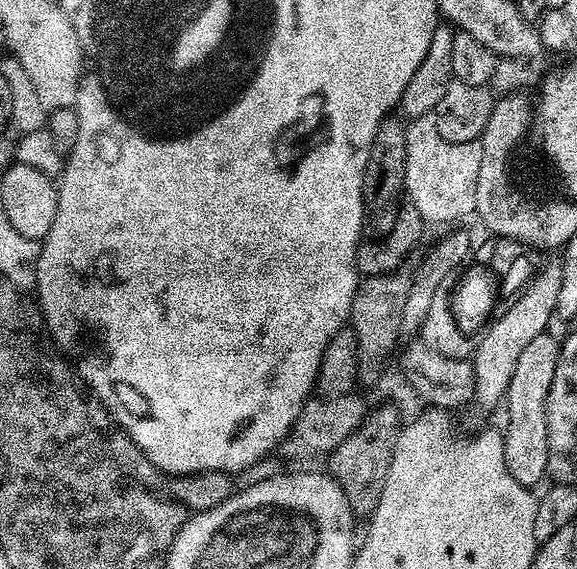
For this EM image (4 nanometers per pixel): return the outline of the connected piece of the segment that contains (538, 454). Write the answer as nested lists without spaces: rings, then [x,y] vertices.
[[[543,333],[540,337],[536,337],[527,345],[520,353],[520,358],[516,360],[516,369],[512,373],[512,381],[506,390],[506,398],[504,400],[504,408],[506,407],[506,427],[504,426],[504,465],[508,465],[508,473],[512,473],[512,477],[516,477],[516,481],[520,481],[520,485],[531,489],[537,488],[537,483],[547,478],[548,475],[548,417],[546,416],[546,406],[548,405],[548,389],[552,389],[552,377],[556,377],[556,365],[558,364],[558,348],[560,346],[559,336],[550,335],[551,333]]]

